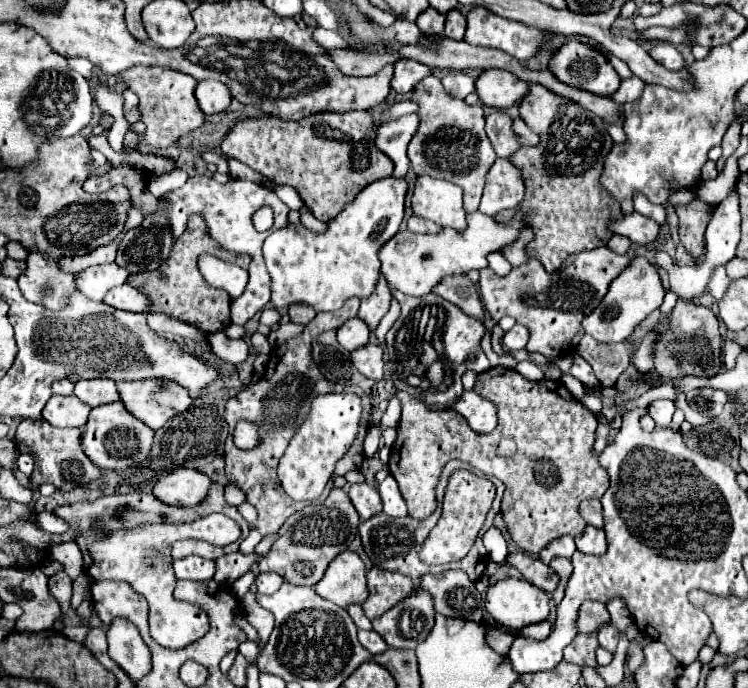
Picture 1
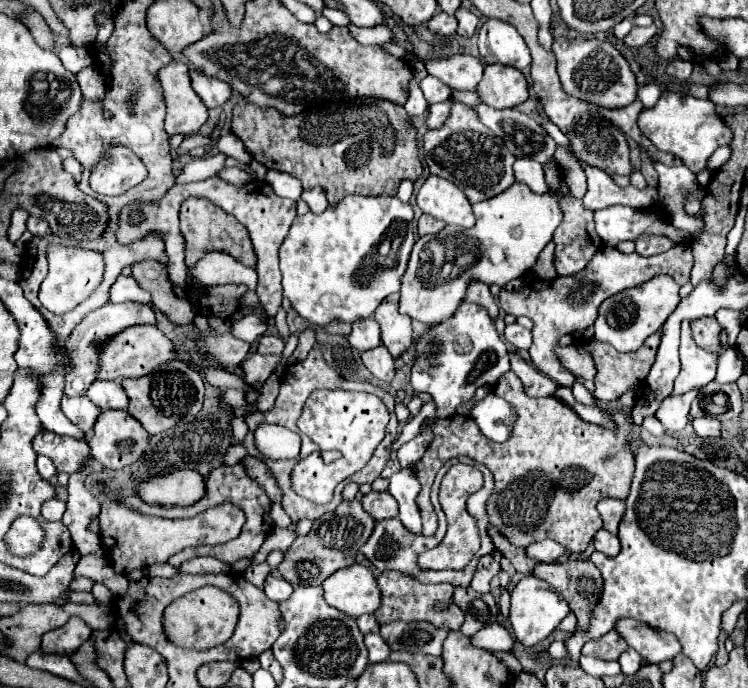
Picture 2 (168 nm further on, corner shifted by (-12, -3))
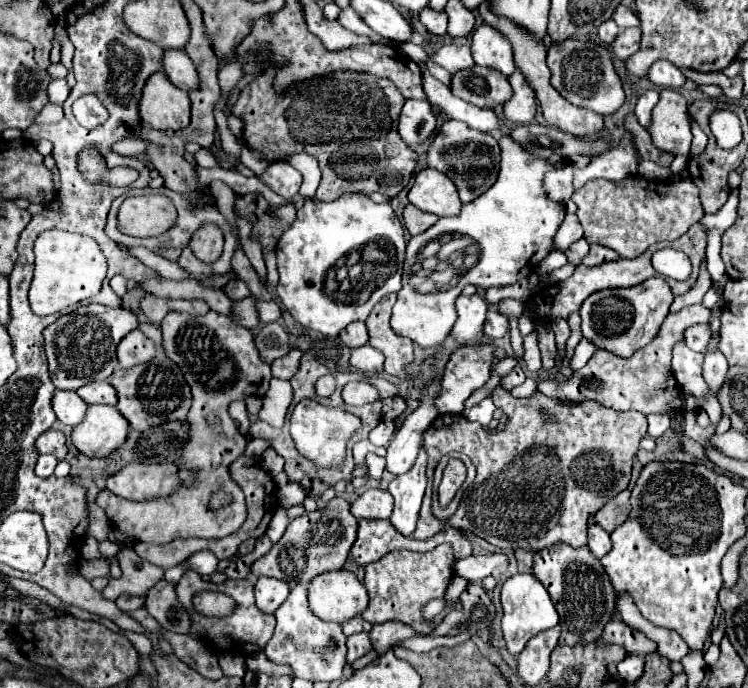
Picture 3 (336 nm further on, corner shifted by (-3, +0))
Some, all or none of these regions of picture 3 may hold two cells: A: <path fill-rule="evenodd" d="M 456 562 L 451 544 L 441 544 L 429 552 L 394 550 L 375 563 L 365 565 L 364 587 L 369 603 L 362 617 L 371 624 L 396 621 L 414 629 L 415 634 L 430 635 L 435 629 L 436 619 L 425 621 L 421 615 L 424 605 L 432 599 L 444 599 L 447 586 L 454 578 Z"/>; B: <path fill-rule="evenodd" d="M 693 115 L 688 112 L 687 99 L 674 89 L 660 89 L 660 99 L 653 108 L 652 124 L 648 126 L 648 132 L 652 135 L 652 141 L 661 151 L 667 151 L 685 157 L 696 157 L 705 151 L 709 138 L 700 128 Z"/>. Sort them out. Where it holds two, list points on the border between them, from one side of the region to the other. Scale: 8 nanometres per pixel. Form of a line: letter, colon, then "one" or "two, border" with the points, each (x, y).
A: one
B: two, border (689, 112), (687, 115), (689, 117), (688, 121), (692, 138), (688, 149), (688, 156)

